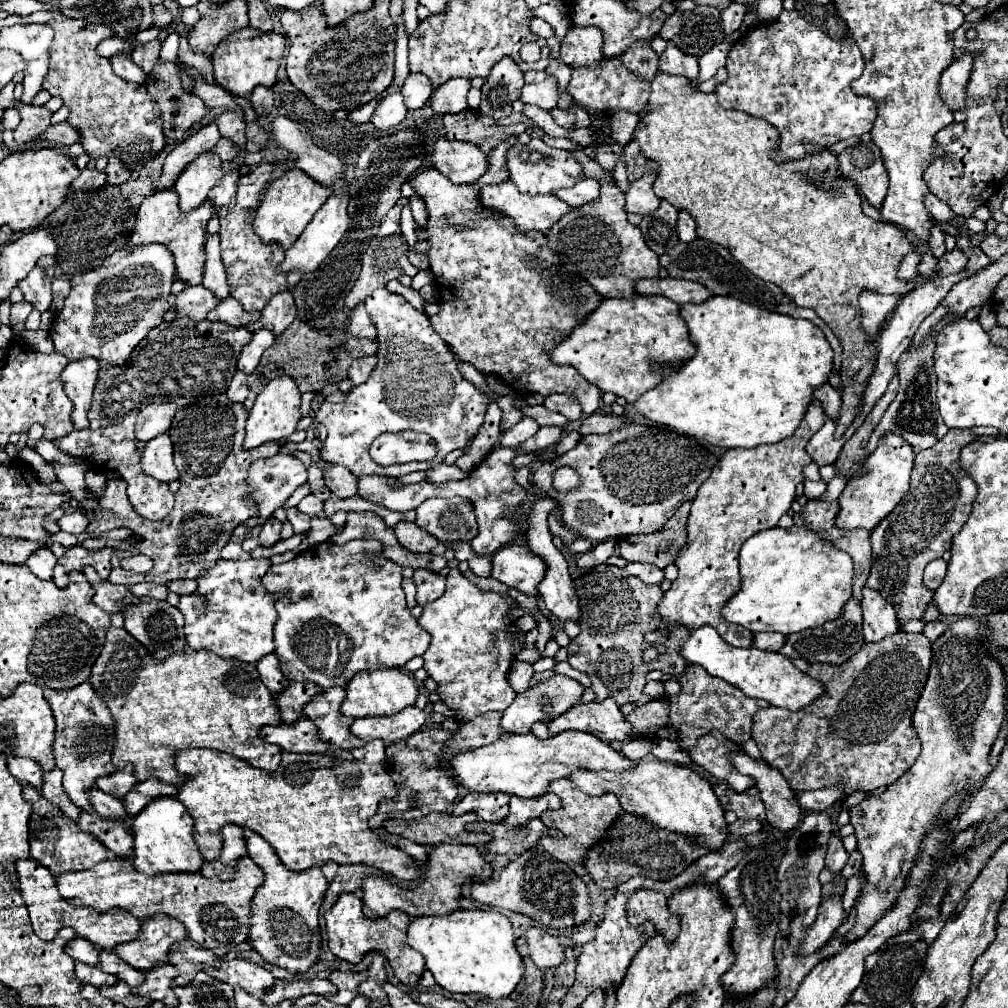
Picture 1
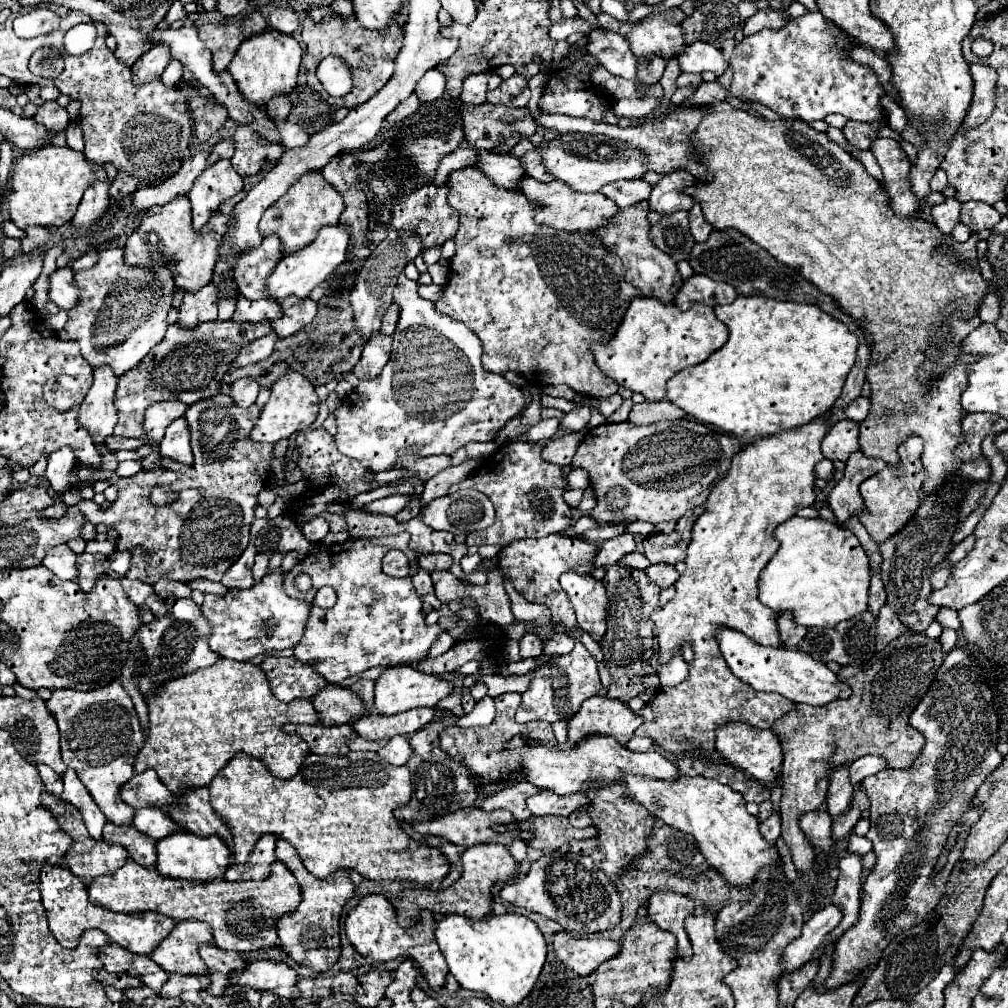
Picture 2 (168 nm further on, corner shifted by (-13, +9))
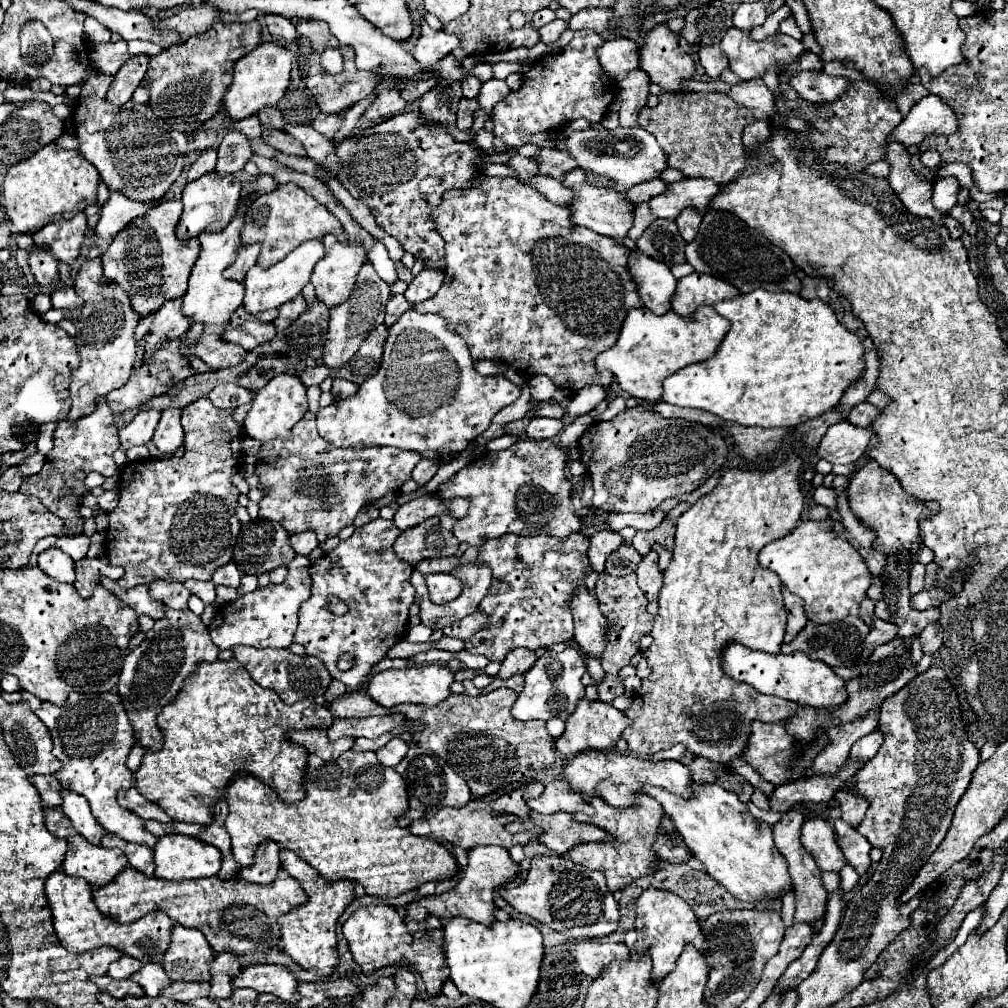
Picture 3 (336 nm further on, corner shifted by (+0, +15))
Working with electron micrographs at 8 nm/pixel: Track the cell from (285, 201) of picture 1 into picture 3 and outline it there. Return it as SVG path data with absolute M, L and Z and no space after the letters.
M285 183L285 185L277 185L275 191L261 195L253 207L247 213L245 219L245 229L241 233L241 241L243 245L251 245L251 243L261 243L261 253L259 253L259 265L269 267L277 261L281 261L285 255L289 255L289 251L297 249L303 241L307 239L323 239L325 233L333 233L337 235L341 241L345 241L345 231L341 227L341 223L337 221L337 217L333 217L333 213L329 213L317 199L313 199L313 195L305 193L305 189L301 189L295 183Z

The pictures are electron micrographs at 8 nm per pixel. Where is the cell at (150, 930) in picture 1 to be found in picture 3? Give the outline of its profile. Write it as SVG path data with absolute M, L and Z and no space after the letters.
M173 925L163 969L171 981L209 981L209 961L213 957L215 951L199 929Z

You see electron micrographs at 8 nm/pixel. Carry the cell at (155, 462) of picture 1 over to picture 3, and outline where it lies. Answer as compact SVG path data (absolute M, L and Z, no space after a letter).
M165 409L161 413L159 425L153 435L153 445L163 453L175 453L183 445L183 427L181 427L181 411Z

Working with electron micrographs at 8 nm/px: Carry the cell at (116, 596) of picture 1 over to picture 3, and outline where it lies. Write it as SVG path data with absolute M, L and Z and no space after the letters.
M101 577L101 585L107 587L113 595L117 595L123 603L127 603L129 607L133 607L139 615L143 613L143 615L149 615L153 619L163 617L163 603L151 599L147 585L135 585L133 589L125 591L125 589L121 589L117 585L117 581L109 581L107 577Z

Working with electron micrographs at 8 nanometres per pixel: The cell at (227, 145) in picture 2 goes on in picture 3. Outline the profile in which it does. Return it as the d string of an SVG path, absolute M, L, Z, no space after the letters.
M205 149L205 151L201 151L199 157L197 157L197 161L191 165L191 169L187 173L187 181L195 181L197 177L213 171L215 163L217 163L217 149Z

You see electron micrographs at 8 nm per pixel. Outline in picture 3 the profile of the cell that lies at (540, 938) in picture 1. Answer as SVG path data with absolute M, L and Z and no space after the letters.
M581 941L581 943L567 943L569 953L573 955L575 963L581 967L583 975L597 977L605 965L613 959L627 959L629 949L623 943L595 943L595 941Z

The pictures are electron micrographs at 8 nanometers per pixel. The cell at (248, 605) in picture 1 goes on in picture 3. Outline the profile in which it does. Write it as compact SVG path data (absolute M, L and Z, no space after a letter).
M297 555L289 567L289 583L269 583L267 587L257 587L251 593L241 595L239 599L217 609L209 623L209 633L213 643L223 649L233 649L235 645L249 647L289 647L293 643L293 633L297 629L297 611L299 605L309 597L309 559Z

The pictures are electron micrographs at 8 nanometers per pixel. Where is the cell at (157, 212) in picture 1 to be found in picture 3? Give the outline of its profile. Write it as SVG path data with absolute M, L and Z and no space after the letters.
M179 199L159 201L153 209L149 209L149 213L133 219L123 231L119 231L101 257L105 279L119 283L129 293L133 309L141 313L141 317L157 311L165 301L185 295L191 267L197 261L199 241L197 237L187 241L177 239L175 225L181 209L183 205Z

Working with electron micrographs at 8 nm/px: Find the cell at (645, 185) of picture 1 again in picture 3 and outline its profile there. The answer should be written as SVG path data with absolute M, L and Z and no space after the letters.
M685 177L681 181L669 183L665 193L651 197L647 201L651 213L661 219L675 219L685 207L695 207L705 211L711 197L719 191L719 185L701 177Z

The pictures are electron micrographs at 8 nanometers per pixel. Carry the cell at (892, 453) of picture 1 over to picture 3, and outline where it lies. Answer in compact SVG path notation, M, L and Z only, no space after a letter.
M867 461L867 465L851 477L847 497L851 511L877 533L877 549L881 549L885 555L893 555L897 549L907 549L913 555L919 553L919 517L927 517L931 511L917 499L909 497L889 471L881 469L875 461Z

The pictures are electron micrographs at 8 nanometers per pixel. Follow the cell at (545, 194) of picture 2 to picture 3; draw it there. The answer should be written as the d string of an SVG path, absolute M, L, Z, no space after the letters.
M573 169L569 173L565 173L565 177L561 179L561 183L569 189L573 189L575 197L569 201L569 211L571 211L571 221L575 225L587 227L599 235L605 237L613 237L613 239L623 239L627 235L627 231L633 227L633 209L635 205L629 203L621 193L613 191L611 187L593 187L585 181L583 171L581 169Z

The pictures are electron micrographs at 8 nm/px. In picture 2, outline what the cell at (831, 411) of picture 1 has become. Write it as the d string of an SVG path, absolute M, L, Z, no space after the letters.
M858 397L858 399L856 399L854 403L850 403L850 407L846 409L846 417L852 419L852 421L856 421L856 423L862 423L862 421L866 419L868 411L870 411L870 399Z

